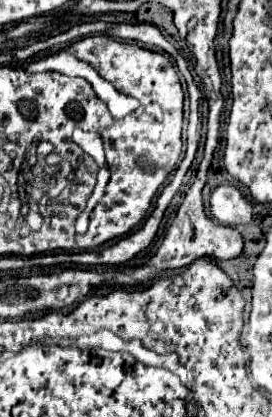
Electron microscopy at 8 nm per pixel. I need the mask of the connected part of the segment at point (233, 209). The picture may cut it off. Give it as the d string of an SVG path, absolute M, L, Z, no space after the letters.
M233 185L213 189L209 211L219 223L229 225L229 227L247 225L253 219L253 205Z

